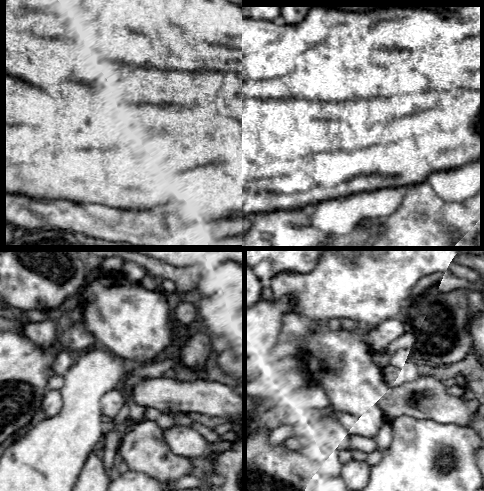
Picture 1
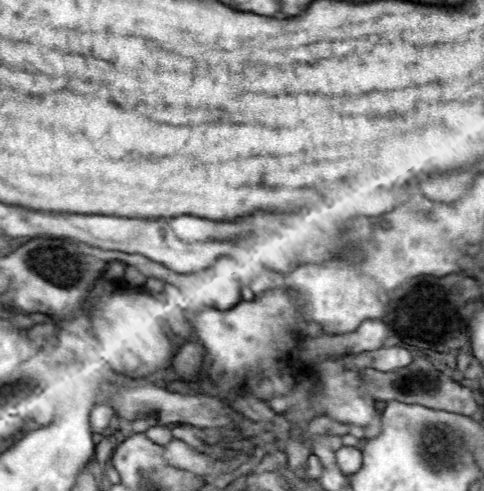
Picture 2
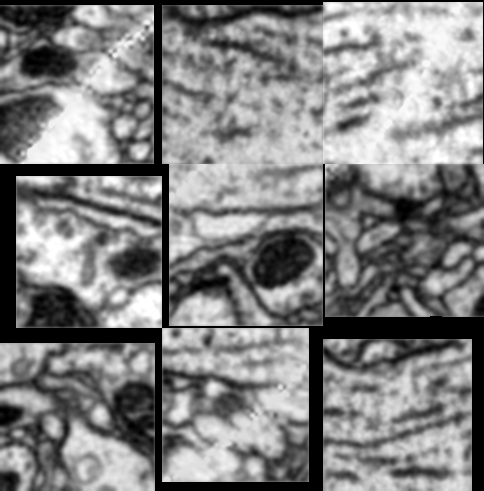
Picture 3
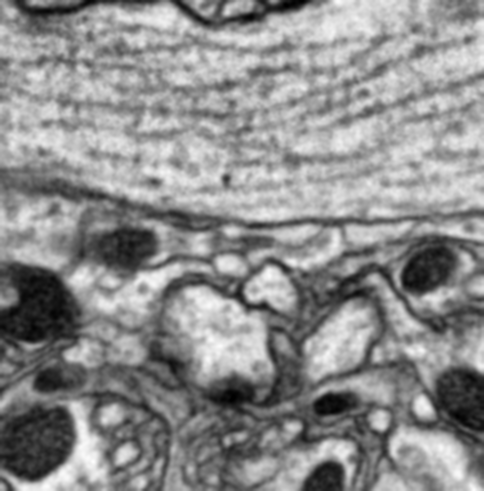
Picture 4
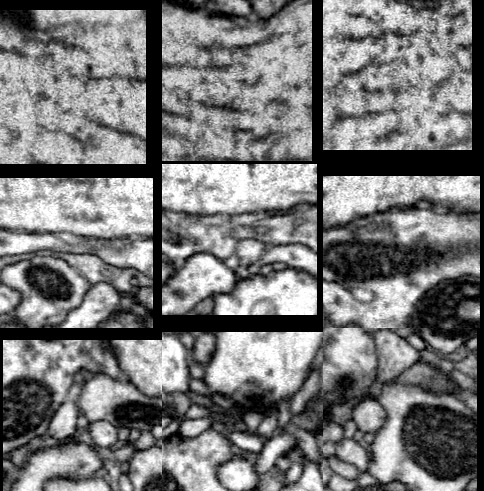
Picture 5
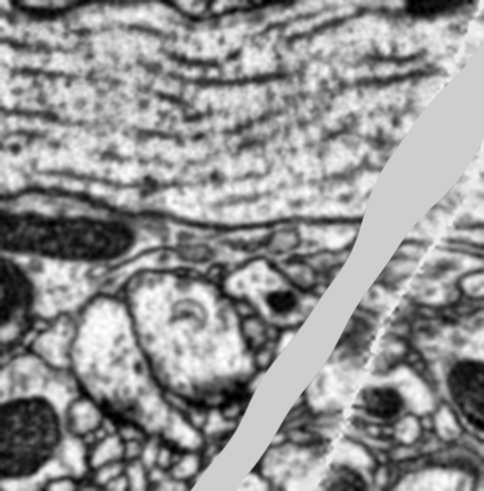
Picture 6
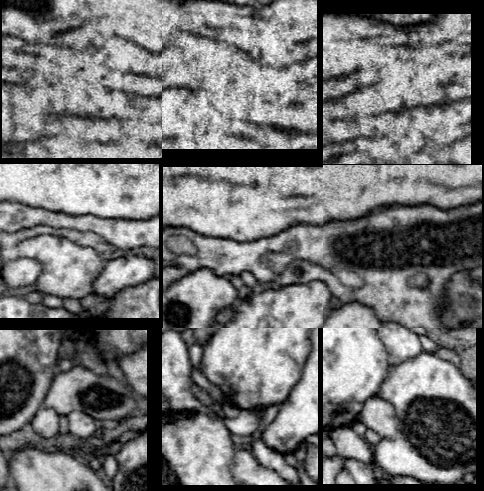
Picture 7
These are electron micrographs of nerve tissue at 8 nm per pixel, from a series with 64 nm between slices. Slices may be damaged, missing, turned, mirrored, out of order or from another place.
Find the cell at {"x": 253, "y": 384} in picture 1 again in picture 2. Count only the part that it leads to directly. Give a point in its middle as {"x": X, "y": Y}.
{"x": 257, "y": 410}

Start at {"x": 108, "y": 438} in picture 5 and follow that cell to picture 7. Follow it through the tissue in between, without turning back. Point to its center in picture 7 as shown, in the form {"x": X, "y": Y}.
{"x": 81, "y": 426}

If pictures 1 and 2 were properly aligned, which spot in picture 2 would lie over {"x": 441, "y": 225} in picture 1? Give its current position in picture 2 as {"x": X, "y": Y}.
{"x": 431, "y": 227}

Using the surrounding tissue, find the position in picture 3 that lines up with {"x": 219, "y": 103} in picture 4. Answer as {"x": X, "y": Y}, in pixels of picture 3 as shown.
{"x": 362, "y": 448}

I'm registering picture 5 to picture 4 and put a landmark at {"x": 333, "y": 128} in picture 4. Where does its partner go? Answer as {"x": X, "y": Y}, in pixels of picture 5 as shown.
{"x": 134, "y": 138}

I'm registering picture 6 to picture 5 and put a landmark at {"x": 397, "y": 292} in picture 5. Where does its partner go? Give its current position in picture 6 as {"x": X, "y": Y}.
{"x": 55, "y": 270}

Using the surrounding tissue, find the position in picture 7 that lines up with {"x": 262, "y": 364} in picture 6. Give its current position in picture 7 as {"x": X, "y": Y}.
{"x": 195, "y": 364}

